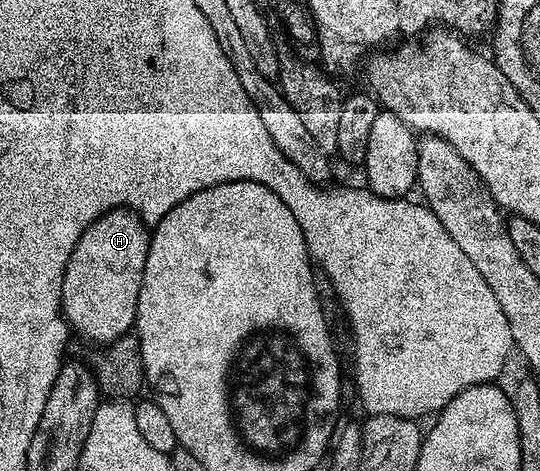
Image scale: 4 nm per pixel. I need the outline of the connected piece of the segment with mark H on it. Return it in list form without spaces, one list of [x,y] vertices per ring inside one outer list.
[[[113,208],[99,216],[78,238],[78,246],[74,246],[70,262],[66,262],[60,299],[61,313],[75,335],[77,332],[84,340],[107,346],[133,331],[149,235],[149,225],[137,212]]]

